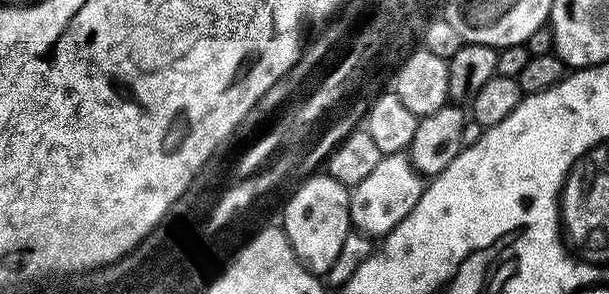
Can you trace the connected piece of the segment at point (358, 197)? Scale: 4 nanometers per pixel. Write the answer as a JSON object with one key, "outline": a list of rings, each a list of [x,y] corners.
{"outline":[[[407,154],[381,155],[373,171],[350,189],[348,204],[352,227],[363,235],[389,235],[412,212],[414,205],[418,205],[425,186],[425,176],[412,168]]]}

